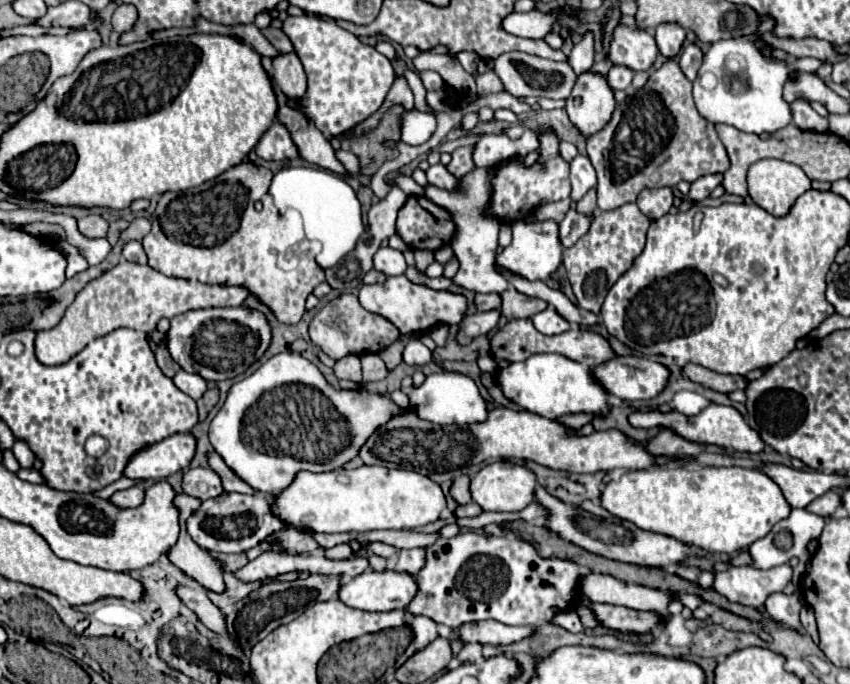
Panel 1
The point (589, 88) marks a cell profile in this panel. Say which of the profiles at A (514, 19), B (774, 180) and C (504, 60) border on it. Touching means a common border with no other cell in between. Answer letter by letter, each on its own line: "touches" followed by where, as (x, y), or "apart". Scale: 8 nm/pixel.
A: apart
B: apart
C: touches (573, 87)

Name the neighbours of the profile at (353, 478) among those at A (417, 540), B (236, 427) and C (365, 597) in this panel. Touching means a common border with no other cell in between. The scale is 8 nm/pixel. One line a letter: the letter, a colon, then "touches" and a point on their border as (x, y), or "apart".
A: touches (383, 529)
B: touches (308, 471)
C: apart

